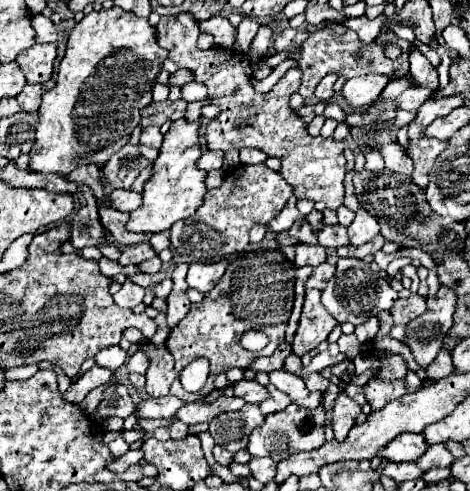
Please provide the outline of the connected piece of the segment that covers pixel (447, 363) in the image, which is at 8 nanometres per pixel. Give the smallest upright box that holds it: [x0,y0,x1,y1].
[426,350,452,380]

